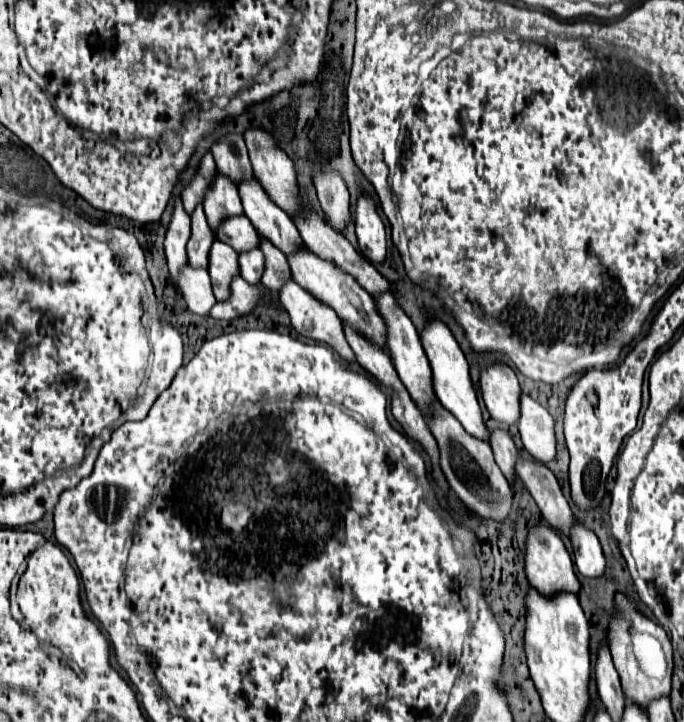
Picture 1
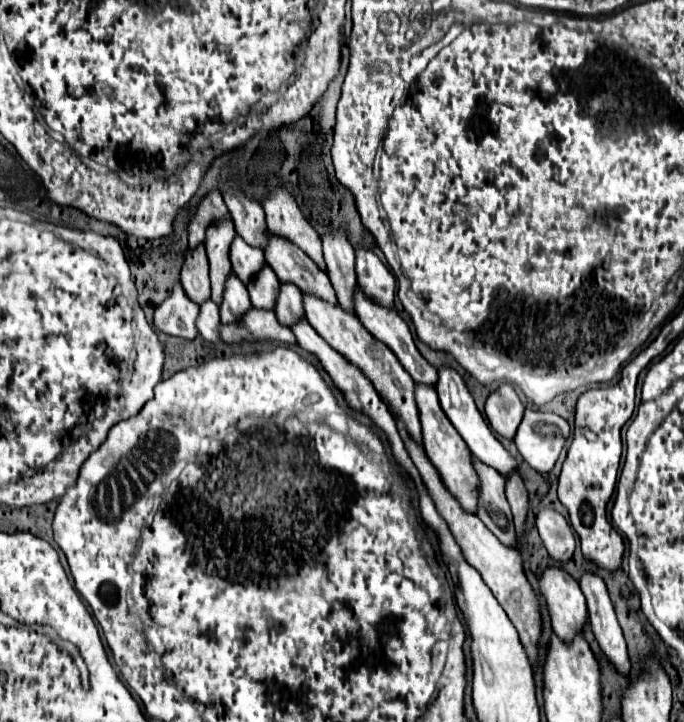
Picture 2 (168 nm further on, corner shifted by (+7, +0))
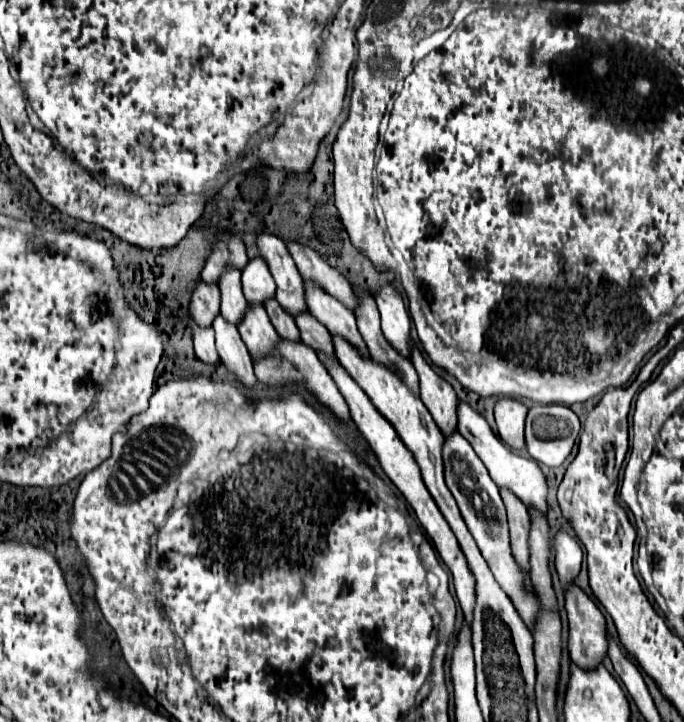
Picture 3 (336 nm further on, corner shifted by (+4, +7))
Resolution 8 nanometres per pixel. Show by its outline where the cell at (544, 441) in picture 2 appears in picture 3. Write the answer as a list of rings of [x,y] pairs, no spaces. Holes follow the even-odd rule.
[[[534,405],[526,417],[526,449],[530,457],[548,467],[560,467],[570,455],[580,433],[578,415],[564,405]]]

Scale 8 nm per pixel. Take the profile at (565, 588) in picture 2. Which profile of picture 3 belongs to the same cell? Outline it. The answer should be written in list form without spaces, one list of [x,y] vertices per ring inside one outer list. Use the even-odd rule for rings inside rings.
[[[568,585],[564,587],[566,593],[566,611],[568,611],[568,623],[570,623],[570,657],[574,665],[578,665],[584,671],[592,671],[594,667],[602,665],[604,657],[608,655],[608,635],[606,635],[606,619],[602,611],[592,603],[592,599],[578,587]]]

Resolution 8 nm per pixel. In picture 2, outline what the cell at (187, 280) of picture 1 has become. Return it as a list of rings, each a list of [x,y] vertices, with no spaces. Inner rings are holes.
[[[209,298],[209,300],[205,300],[205,302],[199,306],[199,316],[197,316],[197,320],[195,320],[195,326],[197,326],[199,334],[201,334],[207,342],[211,342],[211,344],[219,342],[217,322],[219,322],[217,304]]]

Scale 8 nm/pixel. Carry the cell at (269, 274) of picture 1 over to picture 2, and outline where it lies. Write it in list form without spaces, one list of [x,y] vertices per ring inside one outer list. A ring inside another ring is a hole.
[[[281,282],[275,302],[275,314],[285,326],[291,326],[297,314],[305,314],[305,310],[301,310],[301,290],[295,284]]]

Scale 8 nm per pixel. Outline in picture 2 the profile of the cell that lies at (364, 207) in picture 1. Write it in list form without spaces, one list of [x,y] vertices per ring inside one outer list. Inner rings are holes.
[[[363,246],[355,250],[355,272],[357,282],[361,282],[361,286],[373,294],[373,298],[381,298],[385,306],[393,306],[395,276],[385,268],[373,250]]]

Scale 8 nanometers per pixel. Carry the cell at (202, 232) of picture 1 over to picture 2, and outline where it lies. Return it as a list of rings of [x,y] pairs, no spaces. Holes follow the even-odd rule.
[[[187,248],[183,252],[183,268],[181,268],[181,284],[185,286],[185,294],[193,298],[193,302],[201,304],[209,298],[209,266],[205,258],[205,248]]]

